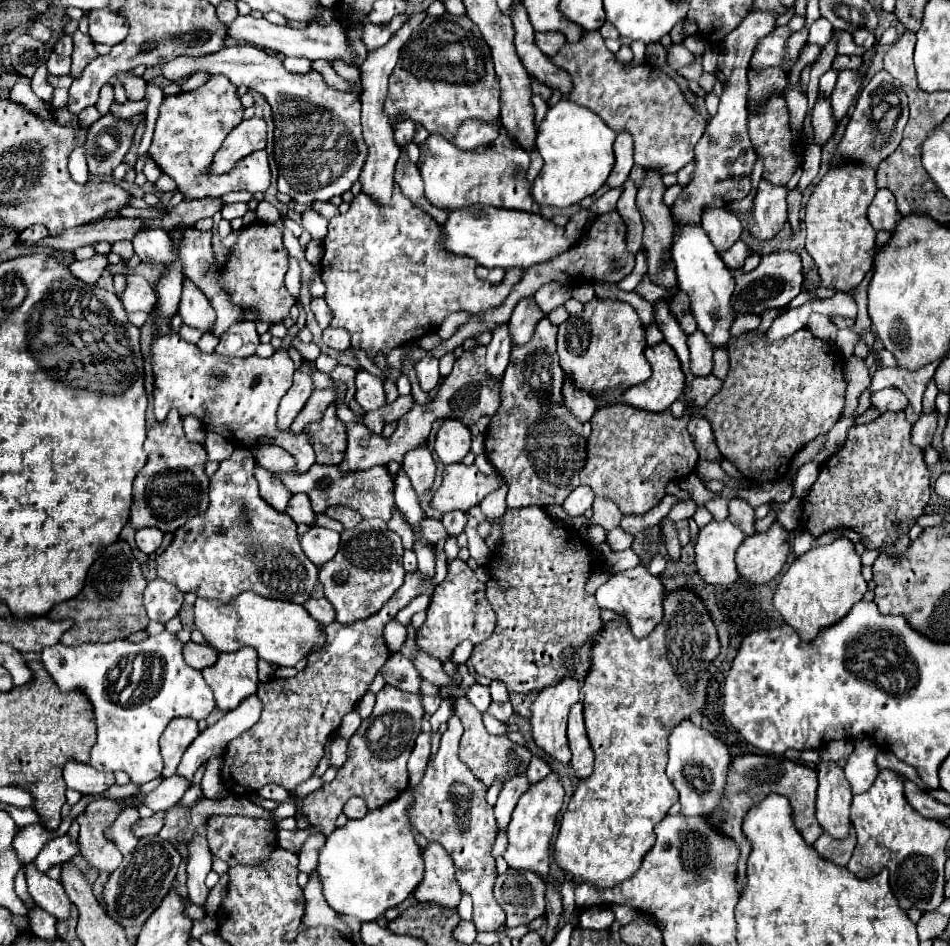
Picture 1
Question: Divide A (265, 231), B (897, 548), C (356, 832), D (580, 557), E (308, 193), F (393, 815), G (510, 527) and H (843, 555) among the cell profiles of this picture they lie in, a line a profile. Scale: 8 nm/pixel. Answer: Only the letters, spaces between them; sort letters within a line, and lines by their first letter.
A
B
C F
D G
E
H

